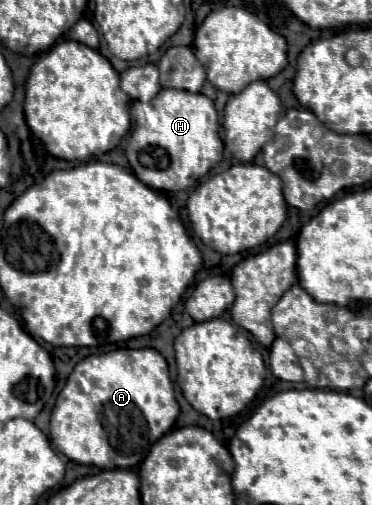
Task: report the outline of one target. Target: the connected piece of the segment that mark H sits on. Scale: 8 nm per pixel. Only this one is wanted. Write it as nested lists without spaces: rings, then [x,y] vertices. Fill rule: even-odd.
[[[161,90],[151,102],[133,102],[127,158],[137,178],[155,190],[177,192],[197,184],[197,180],[223,158],[223,142],[219,138],[219,114],[213,100],[187,90]],[[151,150],[165,150],[169,154],[169,166],[141,166],[137,154]]]

